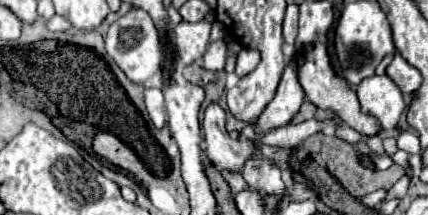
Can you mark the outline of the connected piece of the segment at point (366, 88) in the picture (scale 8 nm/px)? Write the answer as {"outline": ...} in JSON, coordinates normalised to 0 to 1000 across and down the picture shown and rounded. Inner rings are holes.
{"outline":[[[864,353],[832,400],[832,447],[846,521],[874,540],[893,623],[925,595],[935,530],[949,502],[944,437],[907,353]]]}

